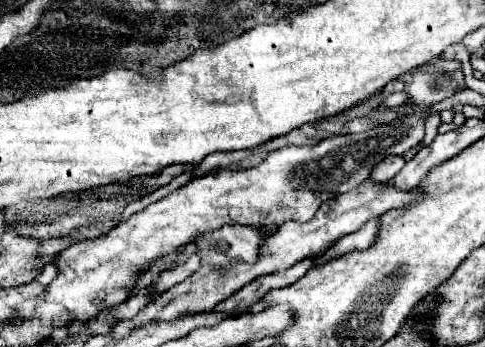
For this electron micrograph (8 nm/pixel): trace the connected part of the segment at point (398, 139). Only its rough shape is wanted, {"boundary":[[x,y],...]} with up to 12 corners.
{"boundary":[[431,60],[413,114],[273,150],[59,254],[47,300],[73,320],[123,302],[153,260],[223,224],[311,220],[425,136],[465,84]]}

